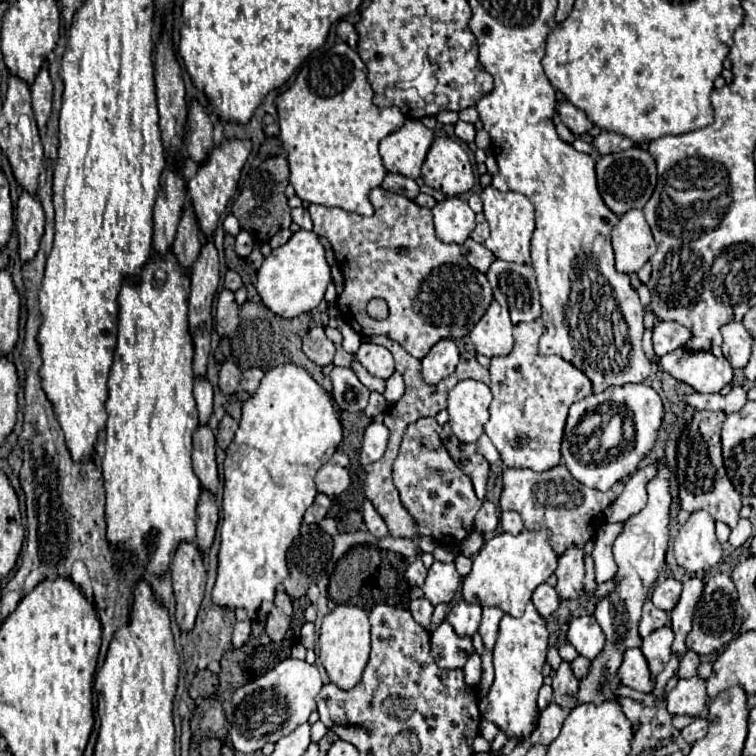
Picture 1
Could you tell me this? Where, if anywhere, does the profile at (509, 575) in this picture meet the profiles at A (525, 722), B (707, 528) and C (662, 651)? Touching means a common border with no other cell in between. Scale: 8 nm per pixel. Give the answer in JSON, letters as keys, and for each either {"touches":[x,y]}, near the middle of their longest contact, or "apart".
{"A":{"touches":[520,615]},"B":"apart","C":"apart"}

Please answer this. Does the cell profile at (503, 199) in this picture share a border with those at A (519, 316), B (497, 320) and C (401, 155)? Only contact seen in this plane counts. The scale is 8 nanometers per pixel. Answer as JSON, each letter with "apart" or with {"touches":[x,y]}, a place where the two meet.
{"A":{"touches":[513,262]},"B":"apart","C":"apart"}

